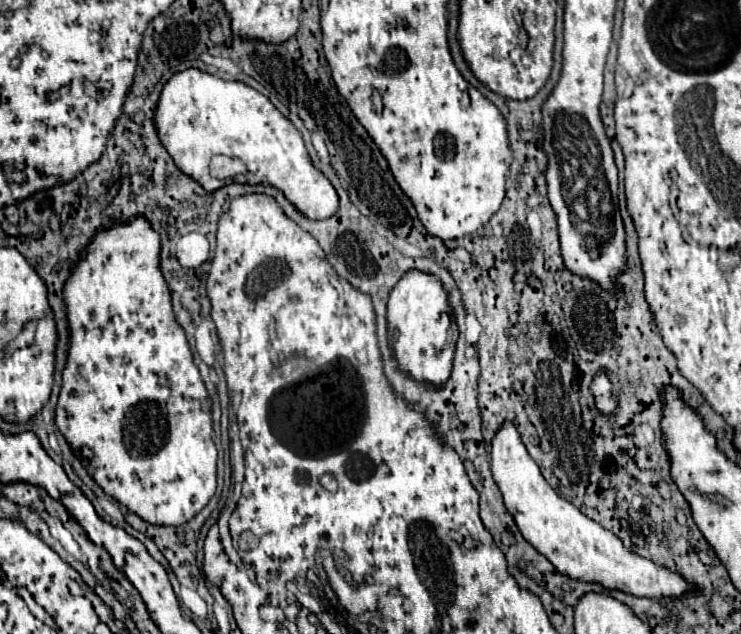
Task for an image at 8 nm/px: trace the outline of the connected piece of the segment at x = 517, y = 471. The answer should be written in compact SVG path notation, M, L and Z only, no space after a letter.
M504 423L492 439L490 457L494 481L502 491L504 505L514 517L522 537L538 553L542 553L558 569L558 573L584 583L600 583L604 589L618 589L650 599L680 597L682 593L692 591L692 585L688 585L688 581L684 581L678 573L630 553L614 533L606 531L602 525L582 515L572 503L558 497L558 493L544 481L538 465L528 455L512 423Z

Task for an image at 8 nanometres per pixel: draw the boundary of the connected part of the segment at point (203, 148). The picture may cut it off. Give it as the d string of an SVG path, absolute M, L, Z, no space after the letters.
M186 69L180 71L176 75L170 77L170 81L164 85L156 111L154 111L154 125L158 131L158 137L164 145L164 149L168 149L170 157L174 159L174 165L188 177L192 177L194 181L198 181L208 193L220 189L220 185L224 185L220 179L210 177L208 171L208 163L214 155L228 155L228 157L236 157L240 161L244 161L244 165L248 167L248 175L238 175L232 181L238 183L262 183L262 185L272 185L276 189L280 189L284 193L284 197L288 197L288 201L292 201L292 205L296 209L300 209L300 213L304 213L304 217L308 219L328 219L338 211L338 195L332 187L332 183L310 163L302 135L296 131L296 127L282 117L282 113L256 89L240 83L240 81L224 81L220 77L208 75L204 71L198 69Z

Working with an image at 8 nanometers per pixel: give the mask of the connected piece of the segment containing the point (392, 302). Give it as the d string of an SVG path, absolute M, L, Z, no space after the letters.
M408 271L392 289L386 309L388 341L398 369L414 381L428 381L428 385L444 385L452 371L452 355L458 339L458 327L450 317L448 297L436 277Z

